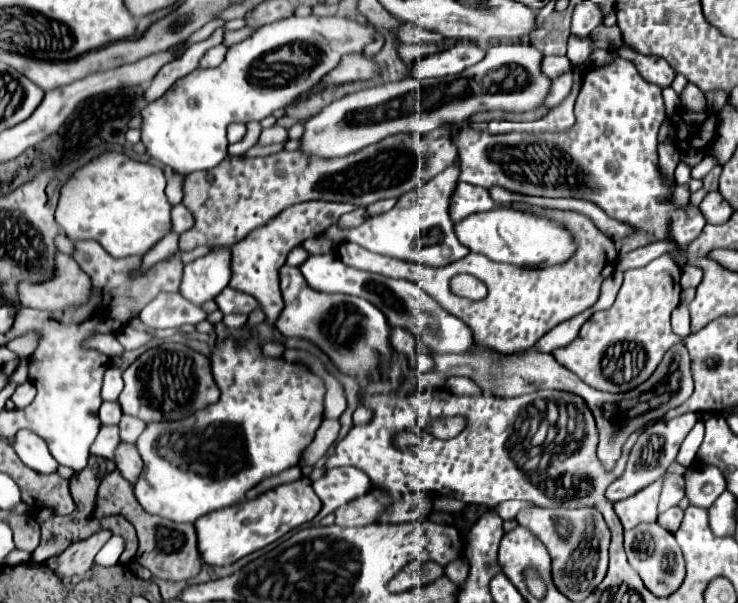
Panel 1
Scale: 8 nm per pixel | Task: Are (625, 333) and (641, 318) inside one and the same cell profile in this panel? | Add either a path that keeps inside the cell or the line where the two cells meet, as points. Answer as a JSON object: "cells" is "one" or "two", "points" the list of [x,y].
{"cells":"one","points":[[621,329]]}

